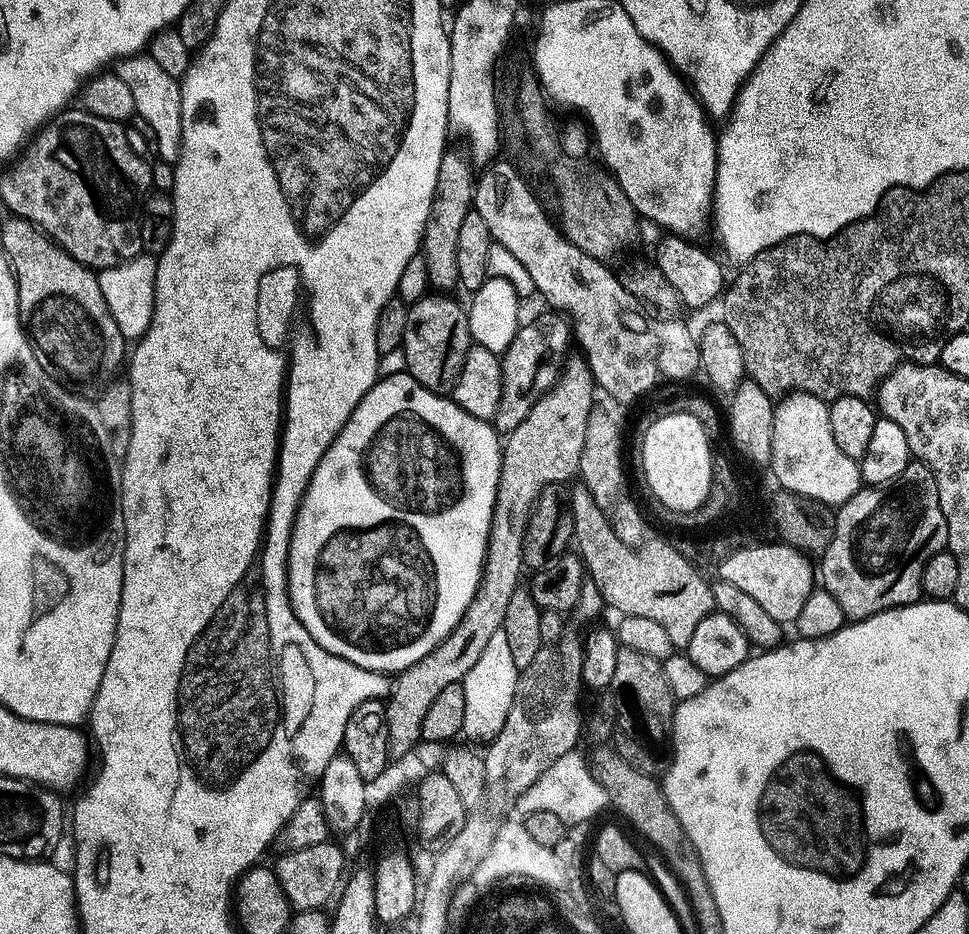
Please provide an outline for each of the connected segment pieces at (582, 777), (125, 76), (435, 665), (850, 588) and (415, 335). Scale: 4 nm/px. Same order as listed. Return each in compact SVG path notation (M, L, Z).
M574 751L558 758L542 778L520 799L518 810L527 816L534 812L555 814L570 828L588 823L594 816L609 809L611 799L604 787L591 774L589 761L581 751Z
M141 54L133 56L131 60L119 61L118 75L133 90L136 116L140 120L144 119L142 121L143 127L151 132L152 137L156 139L156 156L159 159L164 159L169 166L179 164L180 155L184 149L181 85L170 78L150 54Z
M452 634L446 642L439 644L429 656L422 658L422 662L418 662L403 673L399 677L400 684L398 680L392 695L386 701L388 705L388 733L392 741L419 741L423 734L423 720L431 706L437 701L438 696L442 694L442 690L463 682L470 674L470 670L474 670L474 666L478 666L477 656L458 656L456 636Z
M914 462L906 470L906 474L902 474L902 478L896 481L894 491L904 497L895 500L888 493L891 491L865 487L860 495L835 513L837 532L819 561L818 576L823 591L838 598L838 606L842 606L845 621L869 620L895 608L908 608L912 604L921 603L925 595L923 574L927 564L948 548L948 523L938 496L936 475L924 464Z
M427 294L408 309L406 338L402 349L403 367L426 390L451 394L456 389L462 366L466 366L466 354L474 346L468 308L452 300L448 294Z

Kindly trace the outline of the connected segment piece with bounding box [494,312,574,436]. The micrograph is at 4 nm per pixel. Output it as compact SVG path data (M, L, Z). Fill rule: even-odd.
M546 312L540 317L536 324L528 323L516 335L516 340L512 347L505 353L503 359L504 378L503 378L503 398L499 404L498 414L496 415L494 426L497 432L506 436L511 434L526 420L530 410L545 395L553 390L559 383L566 364L564 352L573 339L570 332L571 323L559 313Z

